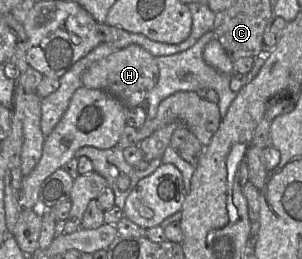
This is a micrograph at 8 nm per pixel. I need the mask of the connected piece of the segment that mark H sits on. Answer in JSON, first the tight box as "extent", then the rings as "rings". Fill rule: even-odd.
{"extent":[82,44,159,109],"rings":[[[131,44],[92,63],[83,72],[82,85],[109,93],[129,109],[137,107],[146,102],[148,93],[159,79],[156,58],[143,47]]]}

